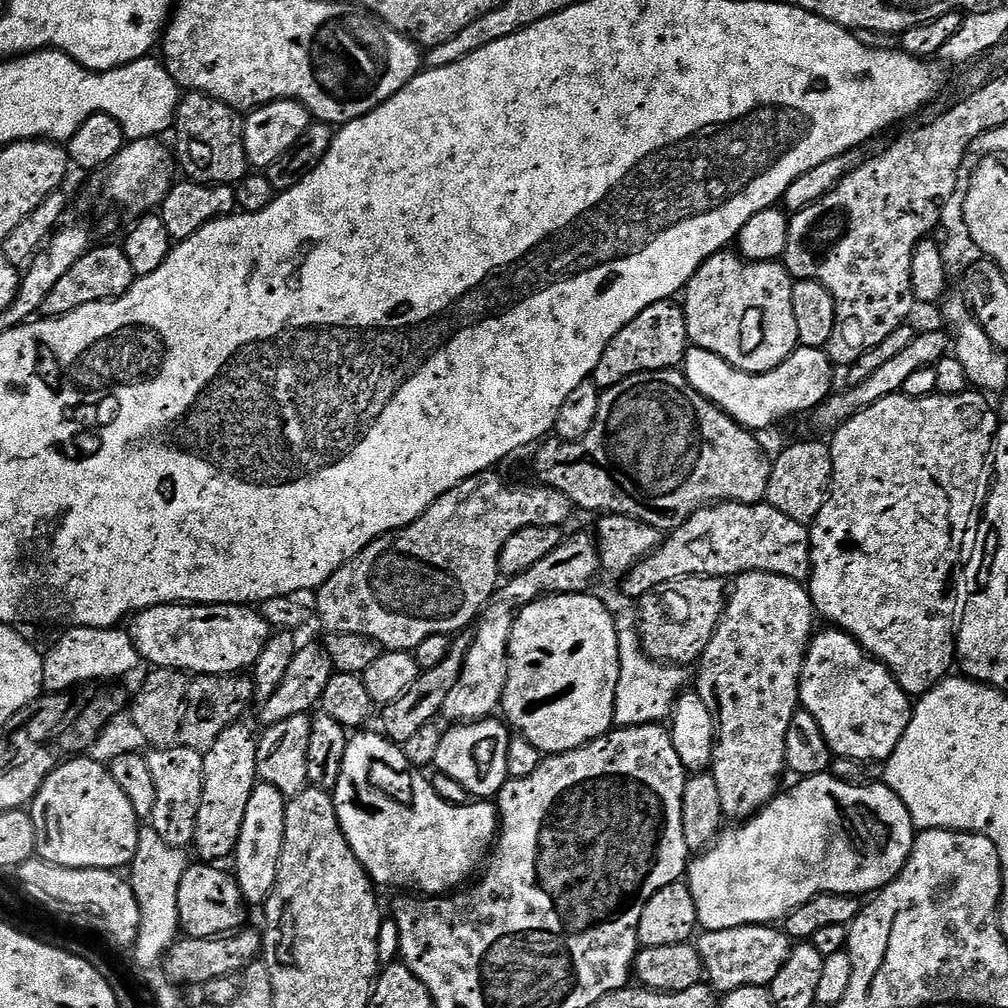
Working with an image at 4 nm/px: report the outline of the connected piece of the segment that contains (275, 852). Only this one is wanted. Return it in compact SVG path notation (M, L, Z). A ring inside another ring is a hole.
M263 782L257 783L246 805L246 818L242 822L242 834L236 843L234 875L240 883L240 892L249 905L263 905L276 888L280 859L284 849L286 830L286 797L277 788Z

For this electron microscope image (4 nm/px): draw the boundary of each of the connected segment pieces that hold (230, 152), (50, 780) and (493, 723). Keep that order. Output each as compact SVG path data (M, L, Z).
M189 91L181 95L180 104L176 107L176 144L174 143L174 160L185 172L189 181L198 184L230 184L236 186L250 172L246 146L244 145L245 117L235 108L218 98L208 96L204 92Z
M68 758L65 764L64 761L57 763L30 803L30 815L36 830L36 856L47 864L63 868L123 869L123 864L133 863L139 849L141 821L111 771L96 760L84 759L88 758Z
M489 718L475 722L460 722L452 729L449 727L442 738L442 746L438 746L438 758L435 771L442 776L454 778L462 786L466 786L469 797L495 797L508 783L508 755L510 754L510 728L503 719Z

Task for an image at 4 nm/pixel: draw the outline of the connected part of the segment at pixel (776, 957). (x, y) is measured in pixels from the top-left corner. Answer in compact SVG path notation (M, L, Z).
M747 924L741 928L718 930L717 932L705 931L699 937L698 947L700 956L704 959L704 971L713 989L717 993L727 994L739 988L762 988L771 985L772 979L782 970L790 951L790 937L787 931L767 924Z

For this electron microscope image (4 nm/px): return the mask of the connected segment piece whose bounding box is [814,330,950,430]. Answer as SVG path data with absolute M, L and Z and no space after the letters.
M932 330L930 332L921 331L910 346L902 350L901 354L886 362L881 369L876 370L870 378L864 380L860 384L851 385L850 390L846 390L840 394L838 392L829 395L815 409L814 417L816 416L817 424L822 428L835 429L842 421L856 414L861 408L868 408L874 402L880 401L882 398L899 393L910 375L914 374L915 370L934 366L937 361L941 360L950 350L950 336L942 330Z

